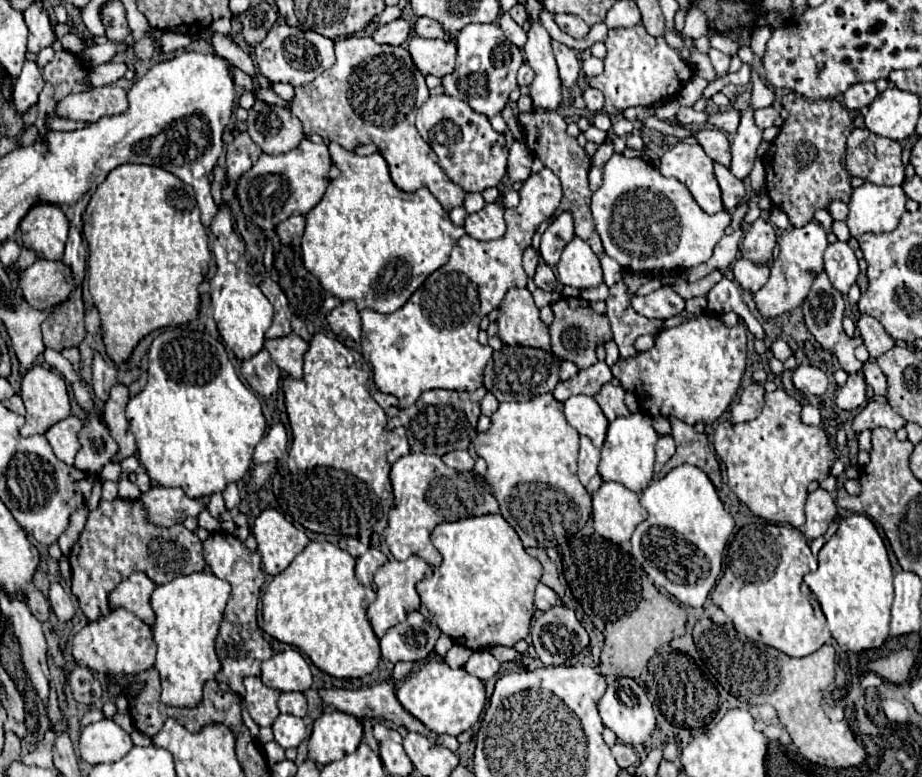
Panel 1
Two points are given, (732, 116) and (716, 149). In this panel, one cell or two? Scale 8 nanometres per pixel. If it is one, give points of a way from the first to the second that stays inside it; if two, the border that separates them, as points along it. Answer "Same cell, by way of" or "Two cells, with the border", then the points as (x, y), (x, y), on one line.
Two cells, with the border (707, 125), (711, 127), (716, 127), (720, 130), (724, 130), (724, 132), (726, 132), (726, 134), (728, 134), (729, 136)

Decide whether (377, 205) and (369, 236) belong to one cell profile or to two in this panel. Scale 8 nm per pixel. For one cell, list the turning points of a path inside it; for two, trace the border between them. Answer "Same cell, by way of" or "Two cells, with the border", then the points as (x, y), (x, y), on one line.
Same cell, by way of (382, 210), (367, 228)

